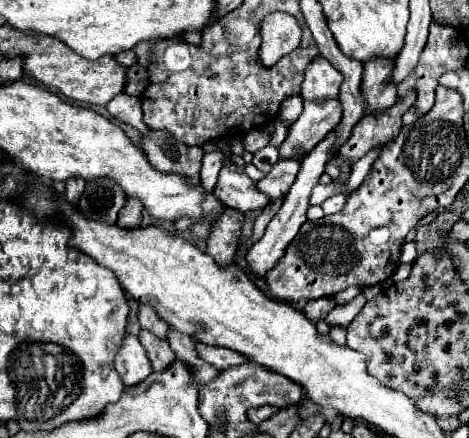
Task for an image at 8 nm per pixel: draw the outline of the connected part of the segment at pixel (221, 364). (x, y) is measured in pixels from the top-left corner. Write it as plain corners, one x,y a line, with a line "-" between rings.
196,344
196,350
198,350
200,358
204,358
208,364
216,366
218,370
226,370
230,366
248,362
248,358
244,354
228,350
228,348
212,348
212,346
204,346
204,344

